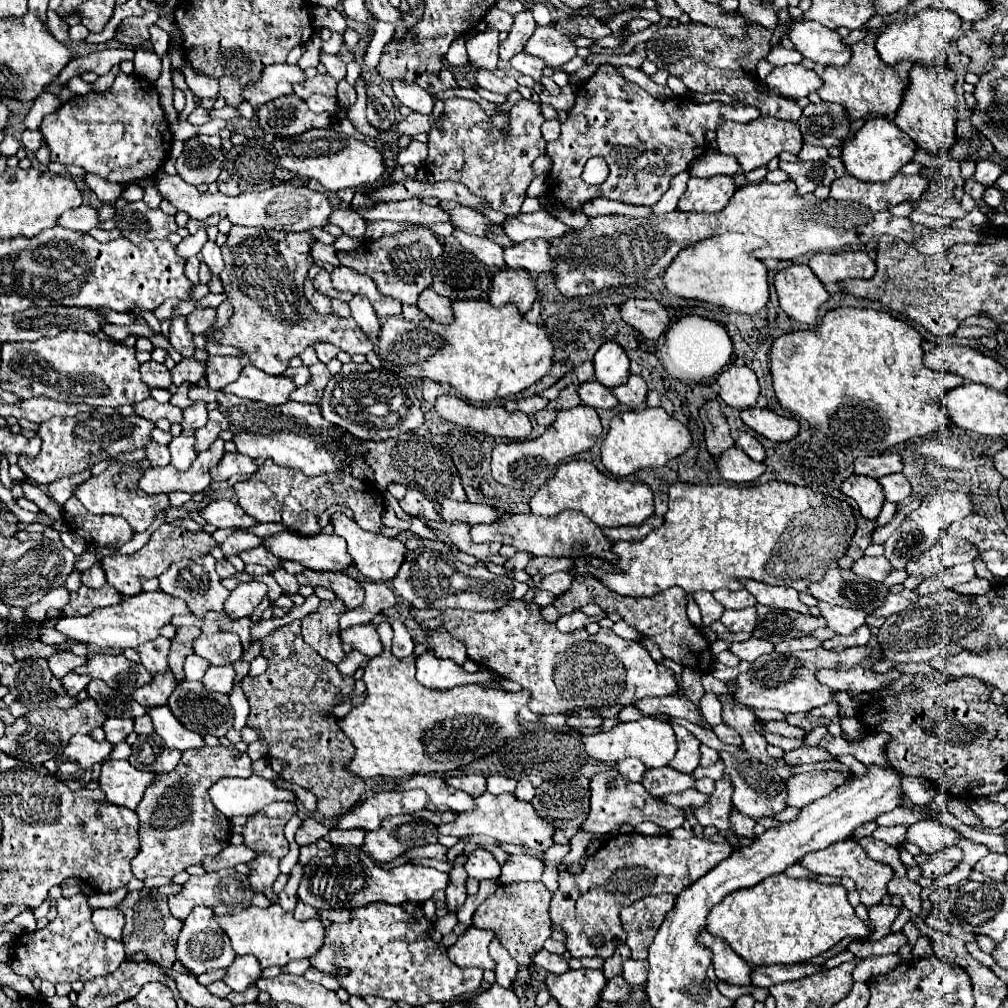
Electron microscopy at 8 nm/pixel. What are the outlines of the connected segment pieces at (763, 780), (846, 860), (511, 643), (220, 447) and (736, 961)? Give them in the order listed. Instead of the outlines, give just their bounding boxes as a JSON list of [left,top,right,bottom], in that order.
[[720,749,786,819],[798,839,894,907],[452,599,678,719],[138,439,224,495],[698,931,750,985]]

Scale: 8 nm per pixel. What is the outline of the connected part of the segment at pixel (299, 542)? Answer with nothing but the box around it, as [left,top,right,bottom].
[262,529,352,571]

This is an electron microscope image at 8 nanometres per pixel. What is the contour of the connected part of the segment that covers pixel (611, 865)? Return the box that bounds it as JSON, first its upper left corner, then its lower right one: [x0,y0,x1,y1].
[550,833,732,959]

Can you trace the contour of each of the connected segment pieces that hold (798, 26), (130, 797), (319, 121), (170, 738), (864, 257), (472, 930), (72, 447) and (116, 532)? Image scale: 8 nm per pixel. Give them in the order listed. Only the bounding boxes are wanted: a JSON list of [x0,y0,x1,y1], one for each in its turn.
[[788,21,852,67],[98,759,152,809],[258,95,330,135],[148,705,204,751],[808,251,876,285],[448,927,494,969],[18,413,154,485],[64,497,134,545]]

